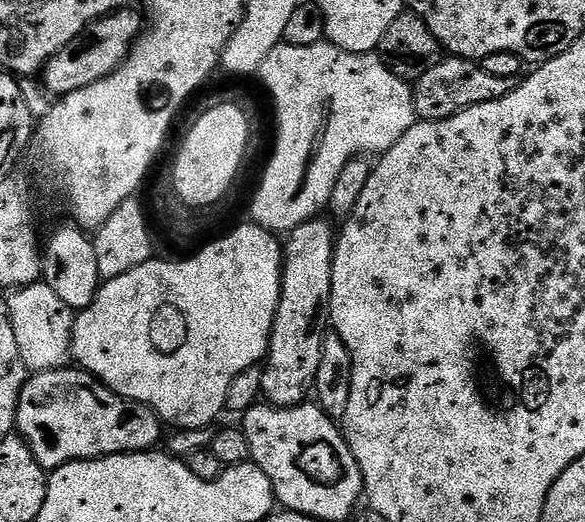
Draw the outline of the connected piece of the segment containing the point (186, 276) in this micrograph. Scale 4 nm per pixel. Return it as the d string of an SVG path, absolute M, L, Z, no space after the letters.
M247 225L232 231L228 236L217 237L210 243L203 244L200 251L193 259L184 259L181 263L163 263L159 257L153 257L148 262L130 269L130 273L122 273L122 277L114 277L107 280L97 291L89 307L83 308L75 316L72 325L72 354L76 359L75 366L81 371L93 375L99 383L109 387L116 395L128 399L131 403L141 403L148 407L159 417L161 424L174 427L172 429L183 429L185 431L198 430L213 426L217 422L220 411L225 410L224 402L226 393L230 389L230 381L238 377L246 369L263 364L265 362L272 326L276 310L280 304L280 290L282 289L282 273L284 272L284 252L282 243L275 234L265 230L263 227Z

